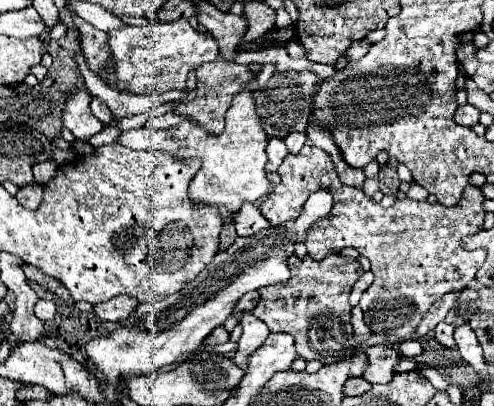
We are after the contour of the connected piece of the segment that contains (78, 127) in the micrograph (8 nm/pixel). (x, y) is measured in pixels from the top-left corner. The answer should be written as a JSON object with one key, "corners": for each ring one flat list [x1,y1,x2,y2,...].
{"corners":[[74,91,62,111,62,121,68,131,80,141,88,141,104,129,104,123,98,121,90,111,92,95,88,91]]}

